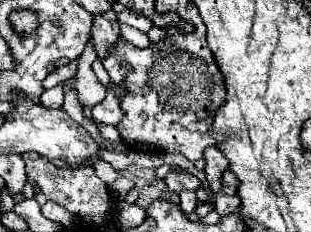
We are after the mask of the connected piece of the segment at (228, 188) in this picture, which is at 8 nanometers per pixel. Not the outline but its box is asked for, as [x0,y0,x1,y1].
[221,168,237,194]

